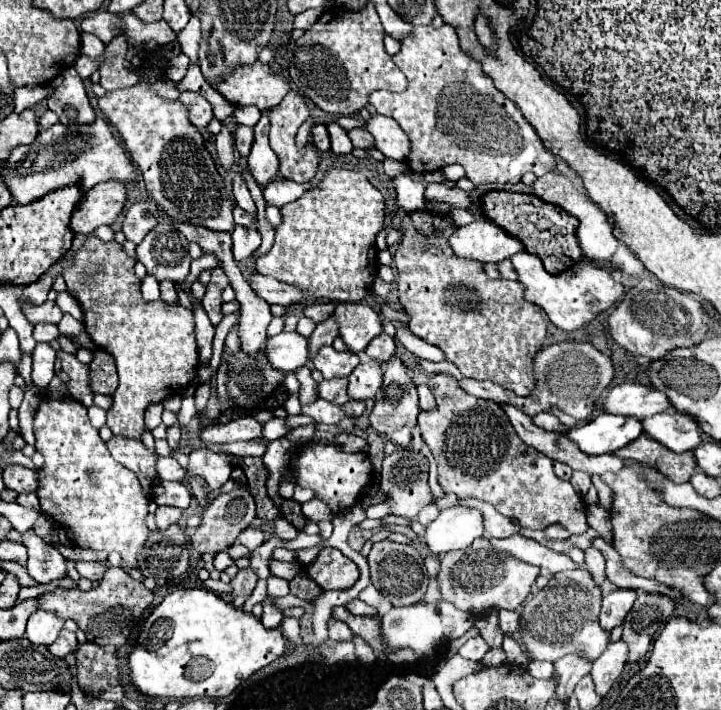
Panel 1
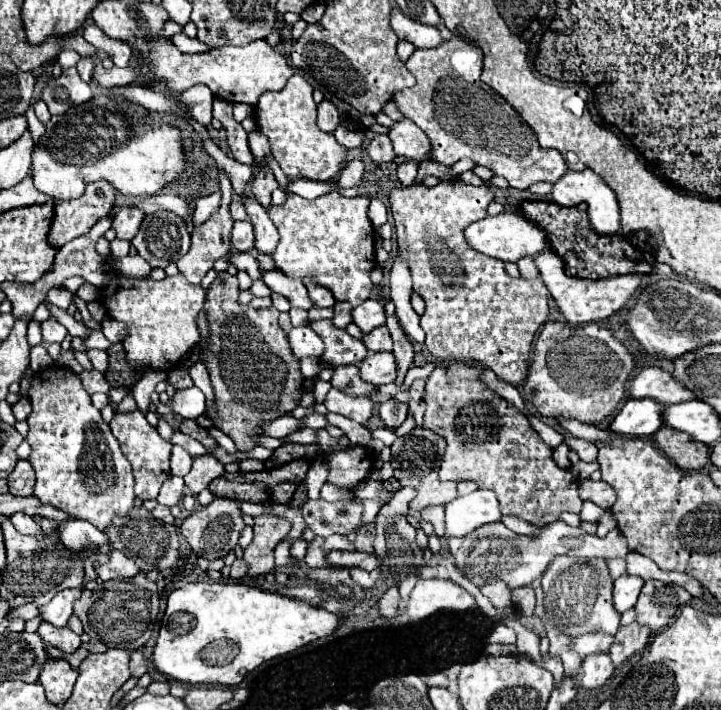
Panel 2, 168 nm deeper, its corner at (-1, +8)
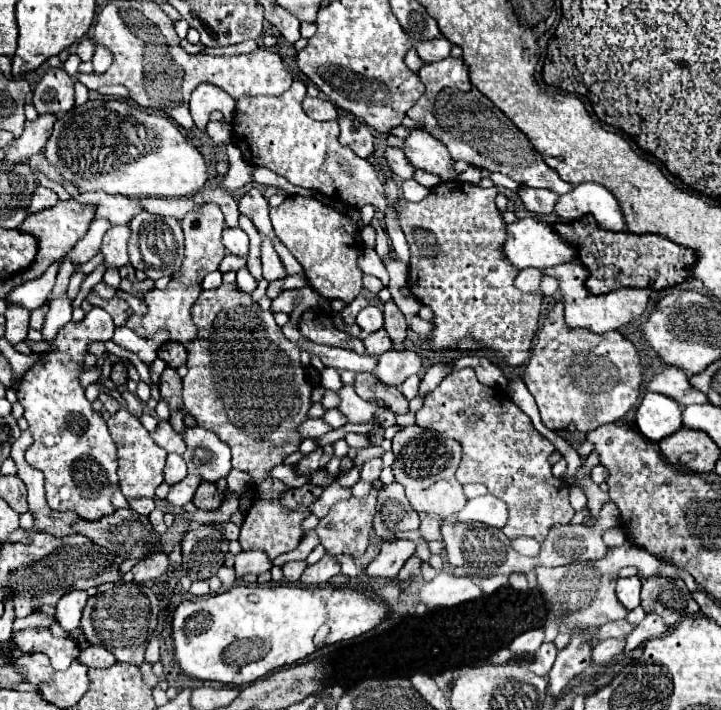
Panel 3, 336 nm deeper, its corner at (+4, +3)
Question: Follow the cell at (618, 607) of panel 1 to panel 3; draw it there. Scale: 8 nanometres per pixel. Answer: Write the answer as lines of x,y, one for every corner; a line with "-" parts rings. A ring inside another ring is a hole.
639,576
619,578
619,582
617,582
617,598
621,600
621,604
627,610
633,610
633,608
637,608
641,604
639,592
641,592
641,580
639,580

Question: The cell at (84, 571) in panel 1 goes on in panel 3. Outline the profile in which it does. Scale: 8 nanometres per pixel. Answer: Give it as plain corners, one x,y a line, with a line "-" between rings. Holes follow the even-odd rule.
157,552
153,554
151,558
147,560
141,560
131,572
133,572
133,580
135,582
149,582
149,580
155,580
159,576
163,576
169,568
169,558
165,552

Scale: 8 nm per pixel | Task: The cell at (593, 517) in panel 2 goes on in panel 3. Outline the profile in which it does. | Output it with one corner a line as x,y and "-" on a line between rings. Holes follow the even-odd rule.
571,486
571,492
569,492
569,500
571,500
571,506
579,512
587,506
587,496
583,494
583,490
579,490
577,486

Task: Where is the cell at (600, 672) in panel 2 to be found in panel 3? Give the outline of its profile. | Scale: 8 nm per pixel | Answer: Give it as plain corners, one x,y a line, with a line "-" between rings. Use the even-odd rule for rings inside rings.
607,638
593,646
593,664
607,664
625,648
625,638

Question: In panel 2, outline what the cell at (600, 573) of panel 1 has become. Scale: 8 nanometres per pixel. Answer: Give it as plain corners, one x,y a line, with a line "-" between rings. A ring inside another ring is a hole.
608,511
608,513
604,513
604,517
600,519
600,523
598,523
598,531
596,531
596,537
604,537
610,529
614,529
616,527
616,521
614,521
614,517
612,517
612,513

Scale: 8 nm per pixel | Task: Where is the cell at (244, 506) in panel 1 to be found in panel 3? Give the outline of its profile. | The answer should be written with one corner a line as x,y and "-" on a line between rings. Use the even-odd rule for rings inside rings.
199,526
183,536
183,570
191,580
209,580
223,566
229,552
221,532
211,526

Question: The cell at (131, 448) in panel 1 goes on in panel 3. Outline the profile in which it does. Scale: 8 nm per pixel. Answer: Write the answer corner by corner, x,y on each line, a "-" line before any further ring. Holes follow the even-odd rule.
119,410
117,414
109,416
107,420
109,426
109,434
117,446
117,476
119,476
119,486
121,492
125,494
125,498
141,498
141,496
155,496
155,488
163,482
163,466
165,466
165,456
167,452
157,446
149,432
141,426
139,418
131,416
127,410

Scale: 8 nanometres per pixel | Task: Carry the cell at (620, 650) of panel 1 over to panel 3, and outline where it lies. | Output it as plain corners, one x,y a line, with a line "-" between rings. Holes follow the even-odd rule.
649,614
641,624
637,624
637,628
627,636
627,646
625,652
635,650
637,646
641,646
643,642
651,640
651,638
659,638
661,634
665,634
669,630
669,626
663,622
663,618
659,614

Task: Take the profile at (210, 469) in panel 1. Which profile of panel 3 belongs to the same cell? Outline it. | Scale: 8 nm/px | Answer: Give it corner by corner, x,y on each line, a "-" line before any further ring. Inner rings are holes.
193,476
183,478
181,484
171,486
171,490
167,494
167,502
173,506
185,506
187,502
191,502
199,484
201,484
201,478
193,478

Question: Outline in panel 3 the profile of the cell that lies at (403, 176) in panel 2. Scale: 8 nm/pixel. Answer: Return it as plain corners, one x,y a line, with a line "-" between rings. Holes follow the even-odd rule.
403,180
401,190
403,190
403,198
409,202
421,202
429,194
429,190
415,180

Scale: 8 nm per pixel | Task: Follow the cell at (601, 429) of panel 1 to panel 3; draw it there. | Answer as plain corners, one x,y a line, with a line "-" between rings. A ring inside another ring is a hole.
647,392
637,408
637,428
645,438
659,442
683,426
681,414
683,406
673,398
659,392

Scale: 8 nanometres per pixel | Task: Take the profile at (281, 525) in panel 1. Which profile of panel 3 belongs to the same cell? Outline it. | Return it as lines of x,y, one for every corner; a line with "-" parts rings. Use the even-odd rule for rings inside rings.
287,562
283,566
283,578
287,582
295,584
295,582
299,582
299,578
301,578
301,574
303,574
305,568
307,568
307,562

